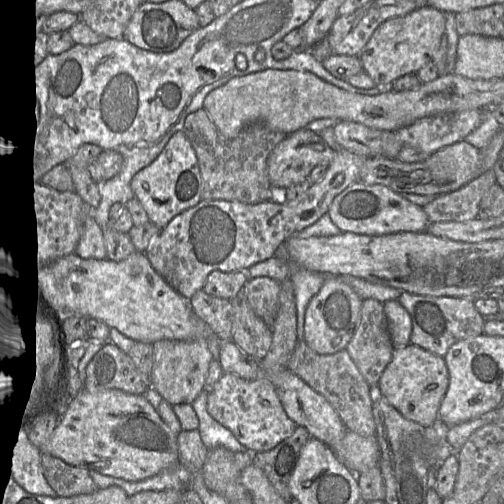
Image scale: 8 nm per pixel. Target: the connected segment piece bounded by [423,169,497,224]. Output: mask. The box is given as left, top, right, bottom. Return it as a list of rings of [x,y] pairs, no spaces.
[[[491,169],[461,189],[436,197],[423,207],[430,224],[476,219],[483,196],[495,183],[497,183],[496,175]]]

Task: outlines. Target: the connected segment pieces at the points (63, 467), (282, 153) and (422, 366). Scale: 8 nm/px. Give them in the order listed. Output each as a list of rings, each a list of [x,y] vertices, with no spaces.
[[[47,452],[42,454],[41,464],[45,479],[59,497],[91,494],[98,489],[88,469],[70,465]]]
[[[308,127],[297,130],[281,141],[271,151],[267,159],[267,173],[271,186],[289,188],[290,186],[308,179],[313,168],[322,163],[329,163],[337,155],[318,132]]]
[[[410,344],[394,350],[378,386],[386,401],[404,418],[423,427],[432,427],[438,419],[439,407],[447,392],[448,383],[449,374],[444,357]]]

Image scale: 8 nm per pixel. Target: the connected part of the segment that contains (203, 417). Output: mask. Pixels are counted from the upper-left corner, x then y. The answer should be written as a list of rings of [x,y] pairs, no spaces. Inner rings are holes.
[[[203,390],[191,403],[199,419],[198,430],[204,445],[208,449],[222,446],[235,453],[247,451],[247,448],[236,439],[228,428],[217,422],[209,414],[207,400],[208,393]]]

